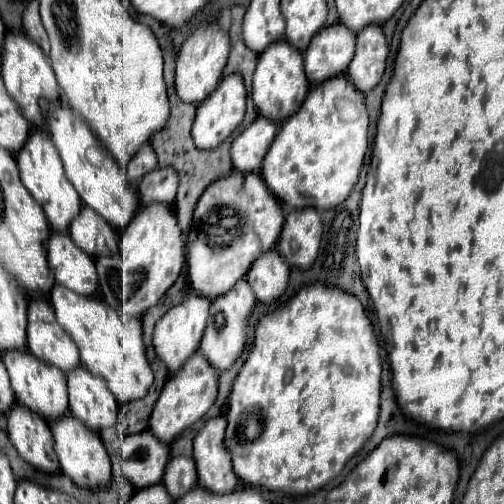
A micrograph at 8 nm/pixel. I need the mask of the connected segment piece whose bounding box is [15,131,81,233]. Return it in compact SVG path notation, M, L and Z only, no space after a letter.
M33 131L29 135L27 143L23 145L23 149L17 153L15 159L17 159L17 165L19 165L19 173L21 173L23 185L27 187L31 197L37 203L41 203L51 229L59 231L59 233L65 233L69 223L71 223L71 219L81 209L81 199L79 199L75 187L71 187L71 183L65 177L63 163L59 159L59 153L55 151L55 145L51 143L51 137L45 131Z

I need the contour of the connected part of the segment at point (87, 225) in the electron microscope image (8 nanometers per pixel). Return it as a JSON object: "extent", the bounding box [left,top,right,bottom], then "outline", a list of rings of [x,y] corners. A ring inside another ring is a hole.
{"extent":[69,207,119,257],"outline":[[[83,207],[81,213],[73,219],[69,227],[69,235],[73,243],[87,251],[91,257],[99,255],[115,255],[119,251],[119,235],[117,231],[105,223],[91,207]]]}

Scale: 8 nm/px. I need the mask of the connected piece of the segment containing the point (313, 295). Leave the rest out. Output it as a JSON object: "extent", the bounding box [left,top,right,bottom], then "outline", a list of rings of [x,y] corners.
{"extent":[227,285,381,495],"outline":[[[307,285],[303,287],[295,297],[291,297],[283,307],[277,311],[265,315],[257,327],[255,327],[255,343],[253,349],[249,351],[235,383],[233,391],[229,395],[229,411],[227,411],[227,447],[233,455],[233,471],[241,479],[241,483],[251,485],[251,487],[261,487],[267,491],[281,491],[285,495],[309,495],[319,489],[323,489],[329,481],[333,481],[341,469],[347,465],[351,457],[355,457],[363,445],[371,439],[375,427],[377,427],[377,417],[379,417],[379,395],[381,395],[381,357],[379,357],[379,343],[375,339],[371,321],[365,315],[365,309],[361,301],[341,289],[333,289],[327,285]]]}

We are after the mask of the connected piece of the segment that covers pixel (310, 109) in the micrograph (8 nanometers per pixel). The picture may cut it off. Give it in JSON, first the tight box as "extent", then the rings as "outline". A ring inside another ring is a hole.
{"extent":[261,77,369,211],"outline":[[[333,77],[313,87],[299,113],[281,125],[271,143],[261,175],[269,191],[289,207],[327,211],[343,203],[353,191],[367,153],[369,115],[363,95],[345,77]]]}

